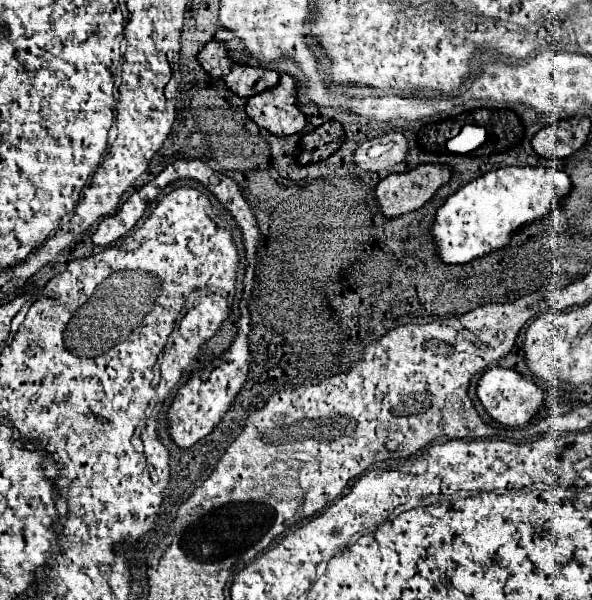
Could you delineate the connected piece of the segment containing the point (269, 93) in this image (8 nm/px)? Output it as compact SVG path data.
M288 74L280 76L276 86L248 98L246 114L274 136L290 136L306 126L306 116L296 104L294 80Z

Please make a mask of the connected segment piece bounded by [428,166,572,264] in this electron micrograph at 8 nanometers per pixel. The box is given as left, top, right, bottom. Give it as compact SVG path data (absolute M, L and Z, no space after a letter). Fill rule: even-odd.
M498 168L454 192L436 212L428 234L436 246L436 256L444 264L466 264L508 244L514 230L552 212L570 192L570 178L552 168Z

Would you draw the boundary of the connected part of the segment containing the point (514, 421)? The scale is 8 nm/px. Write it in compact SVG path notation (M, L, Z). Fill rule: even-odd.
M490 368L478 380L476 396L482 402L482 406L486 408L486 412L490 414L490 418L496 420L498 424L526 426L532 420L532 416L538 412L538 408L542 406L544 398L548 398L548 390L540 388L532 378L526 378L526 376L518 374L516 370Z

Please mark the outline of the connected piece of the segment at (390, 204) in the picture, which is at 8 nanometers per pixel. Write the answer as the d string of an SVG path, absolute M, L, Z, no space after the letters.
M418 166L406 174L390 174L376 186L378 208L382 216L390 220L414 212L448 180L450 170L446 166Z

